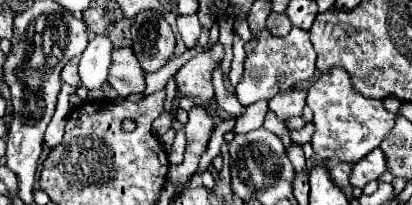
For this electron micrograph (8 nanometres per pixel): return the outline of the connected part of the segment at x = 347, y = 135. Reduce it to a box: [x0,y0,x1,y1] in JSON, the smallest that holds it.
[307,66,395,162]

